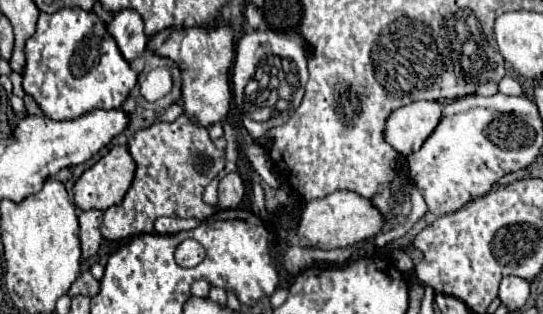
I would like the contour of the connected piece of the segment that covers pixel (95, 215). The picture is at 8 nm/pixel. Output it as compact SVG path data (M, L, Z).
M86 210L78 216L80 220L80 242L82 242L82 260L94 256L102 242L102 210Z

